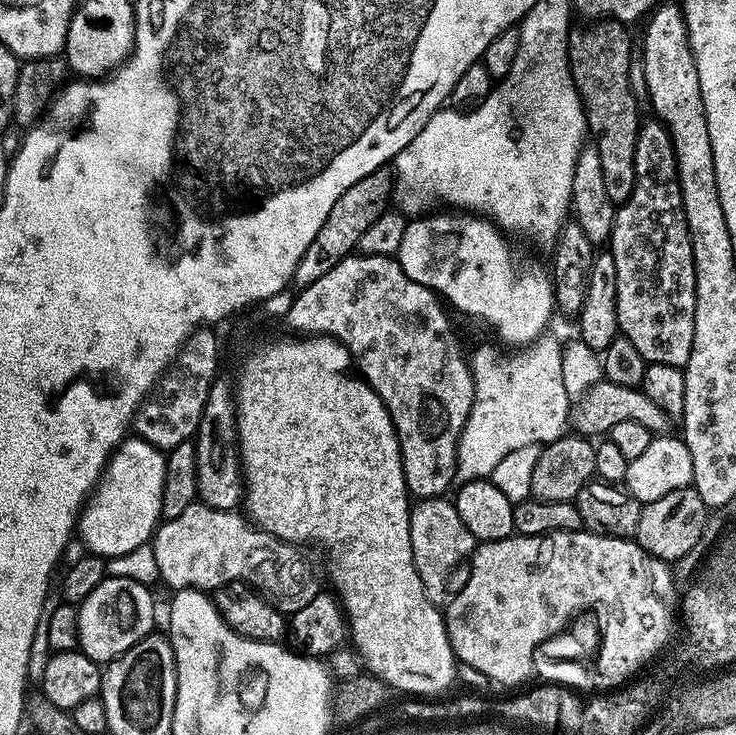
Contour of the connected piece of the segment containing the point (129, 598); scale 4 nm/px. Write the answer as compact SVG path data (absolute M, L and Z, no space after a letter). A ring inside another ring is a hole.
M107 577L79 607L78 640L84 655L101 666L106 666L154 631L156 606L152 590L145 584L130 579Z

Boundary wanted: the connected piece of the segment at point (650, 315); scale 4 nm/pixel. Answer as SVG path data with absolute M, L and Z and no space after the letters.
M659 122L645 123L640 130L637 153L634 154L636 185L634 194L616 210L616 221L610 251L618 274L618 322L620 335L638 349L649 364L687 368L694 354L696 325L696 263L692 235L684 213L684 199L676 169L676 151L668 129Z

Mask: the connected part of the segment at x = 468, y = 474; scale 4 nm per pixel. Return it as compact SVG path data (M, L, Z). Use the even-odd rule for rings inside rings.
M541 336L505 360L488 348L471 357L476 401L458 446L457 481L468 484L488 480L508 454L522 447L547 446L561 440L570 428L574 400L603 381L599 353L581 340L574 340L563 352L559 342L550 337Z

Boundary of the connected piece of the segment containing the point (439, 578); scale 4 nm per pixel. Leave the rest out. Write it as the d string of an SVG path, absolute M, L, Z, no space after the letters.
M448 498L421 500L412 508L410 542L414 546L414 566L422 586L433 604L440 606L449 599L448 583L460 563L471 561L478 547L477 538L466 528L455 503Z

